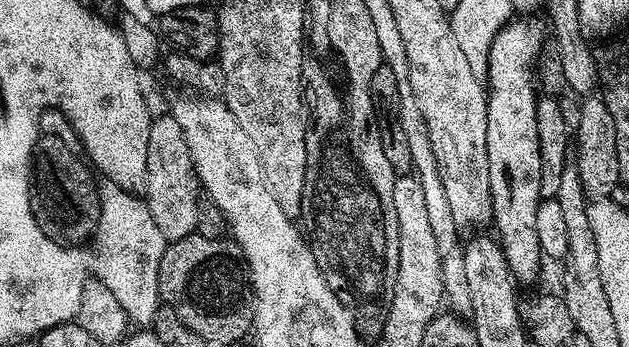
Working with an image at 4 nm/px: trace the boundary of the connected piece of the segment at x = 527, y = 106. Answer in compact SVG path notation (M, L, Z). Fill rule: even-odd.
M518 18L506 24L506 27L501 30L496 36L496 40L492 40L492 48L488 56L488 72L486 73L485 81L488 83L488 93L486 103L488 104L488 176L490 177L490 187L492 188L492 204L494 205L494 216L492 226L498 229L497 237L500 239L500 245L504 256L508 260L508 268L510 273L514 275L519 283L534 282L538 278L538 269L544 263L544 255L540 248L540 240L536 237L536 208L542 203L542 193L540 192L540 140L536 136L536 104L538 103L540 94L536 89L536 78L532 71L535 69L538 54L542 51L544 39L542 39L542 26L534 18Z

